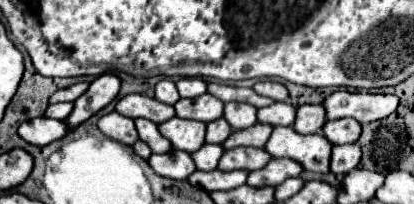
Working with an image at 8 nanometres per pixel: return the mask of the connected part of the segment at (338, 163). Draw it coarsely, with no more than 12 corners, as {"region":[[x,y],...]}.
{"region":[[357,143],[333,145],[329,169],[345,175],[359,165]]}

